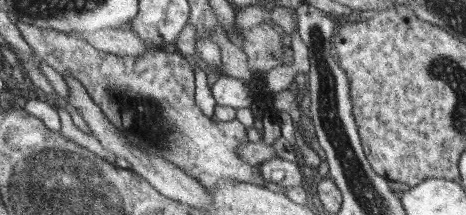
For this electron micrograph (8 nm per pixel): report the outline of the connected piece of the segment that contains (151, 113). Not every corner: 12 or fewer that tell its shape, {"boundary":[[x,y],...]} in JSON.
{"boundary":[[16,23],[136,148],[203,187],[265,186],[237,118],[193,100],[183,55],[118,55]]}

